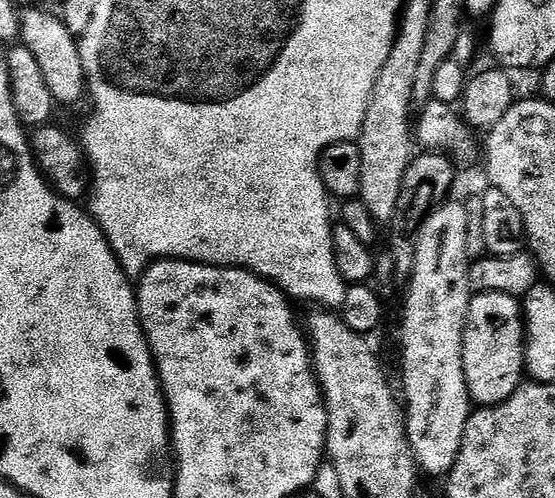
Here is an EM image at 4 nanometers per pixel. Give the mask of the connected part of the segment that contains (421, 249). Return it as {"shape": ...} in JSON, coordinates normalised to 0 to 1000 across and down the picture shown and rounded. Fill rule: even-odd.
{"shape":[[[807,400],[798,406],[798,412],[787,424],[780,424],[771,436],[762,444],[762,452],[755,458],[755,474],[748,478],[748,526],[744,528],[744,544],[741,546],[737,562],[732,566],[733,572],[733,606],[726,612],[726,671],[721,673],[719,685],[726,691],[726,789],[723,781],[723,797],[730,807],[730,827],[733,831],[733,880],[741,892],[741,904],[748,916],[750,930],[755,932],[757,944],[764,952],[769,950],[777,958],[791,958],[791,962],[804,960],[805,952],[811,950],[816,930],[823,930],[823,914],[831,906],[831,882],[838,873],[838,849],[849,837],[852,827],[852,807],[845,785],[841,783],[841,771],[838,769],[838,737],[834,735],[834,667],[841,655],[841,635],[845,633],[845,616],[849,614],[849,598],[852,594],[852,582],[849,576],[849,536],[845,530],[845,518],[841,514],[841,458],[845,456],[845,440],[841,438],[841,416],[832,402],[820,404],[822,400]]]}

